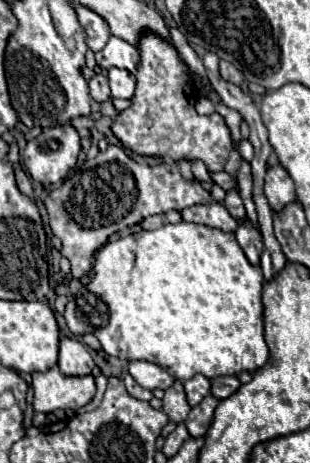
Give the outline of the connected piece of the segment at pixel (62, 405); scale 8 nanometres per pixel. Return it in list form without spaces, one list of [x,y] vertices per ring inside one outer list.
[[[57,367],[45,373],[33,373],[33,409],[41,413],[51,413],[57,409],[79,409],[87,405],[95,395],[95,379],[87,377],[65,377]]]

